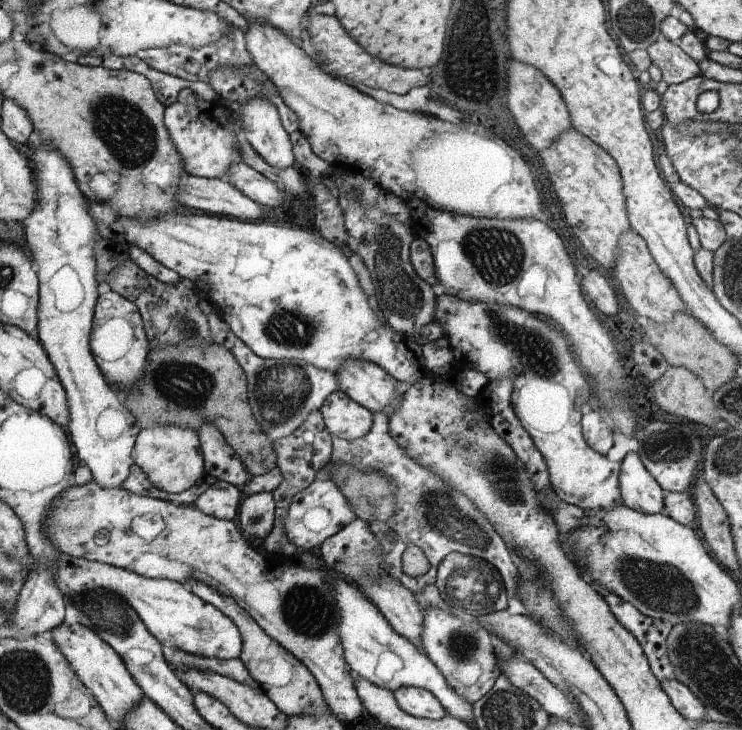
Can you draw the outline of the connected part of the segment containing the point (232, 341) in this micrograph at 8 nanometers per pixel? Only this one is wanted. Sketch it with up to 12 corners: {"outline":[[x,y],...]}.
{"outline":[[207,316],[211,341],[234,352],[252,414],[270,440],[296,432],[339,391],[337,374],[262,359]]}

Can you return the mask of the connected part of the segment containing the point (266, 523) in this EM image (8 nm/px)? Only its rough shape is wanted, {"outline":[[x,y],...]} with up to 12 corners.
{"outline":[[272,492],[244,496],[238,526],[262,543],[272,531]]}

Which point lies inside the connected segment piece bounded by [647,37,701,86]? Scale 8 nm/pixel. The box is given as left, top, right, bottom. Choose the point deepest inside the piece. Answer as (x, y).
(676, 66)

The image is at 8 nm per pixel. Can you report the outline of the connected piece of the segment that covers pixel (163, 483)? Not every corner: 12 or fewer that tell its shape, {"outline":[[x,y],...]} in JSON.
{"outline":[[196,429],[141,430],[134,463],[151,484],[182,493],[205,475]]}

